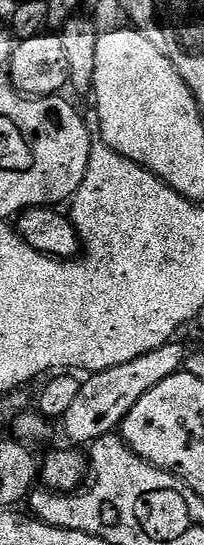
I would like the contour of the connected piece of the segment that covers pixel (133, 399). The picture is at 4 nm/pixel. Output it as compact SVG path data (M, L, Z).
M171 342L156 350L148 350L148 354L140 354L140 358L132 358L132 362L124 362L124 366L112 366L103 372L87 375L82 380L80 394L76 394L76 402L68 410L64 418L66 436L71 445L90 446L94 441L117 433L122 426L122 420L164 378L172 378L183 371L188 355L188 349L179 342Z

